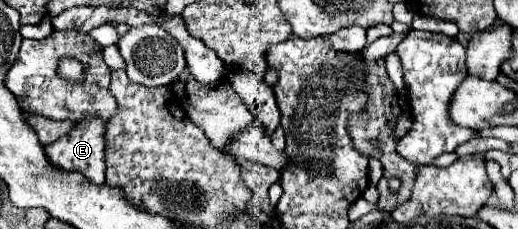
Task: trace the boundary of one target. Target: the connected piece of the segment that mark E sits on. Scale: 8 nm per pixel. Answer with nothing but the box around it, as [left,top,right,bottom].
[45,117,107,183]

